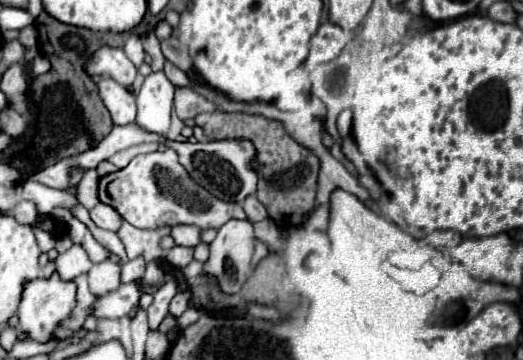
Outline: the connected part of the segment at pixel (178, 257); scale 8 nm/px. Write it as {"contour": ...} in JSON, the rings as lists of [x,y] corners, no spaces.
{"contour":[[[174,246],[170,252],[168,252],[168,262],[172,266],[178,266],[178,268],[186,268],[194,258],[194,250],[192,248],[184,248],[184,246]]]}

